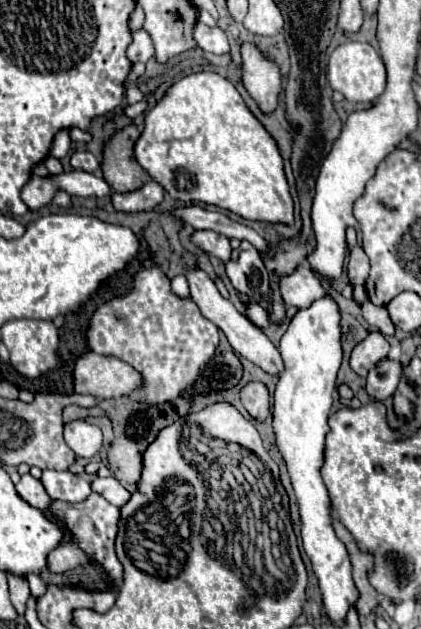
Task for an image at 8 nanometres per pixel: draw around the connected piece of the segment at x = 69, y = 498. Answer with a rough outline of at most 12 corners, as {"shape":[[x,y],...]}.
{"shape":[[43,470],[51,500],[81,502],[89,482],[71,472]]}

